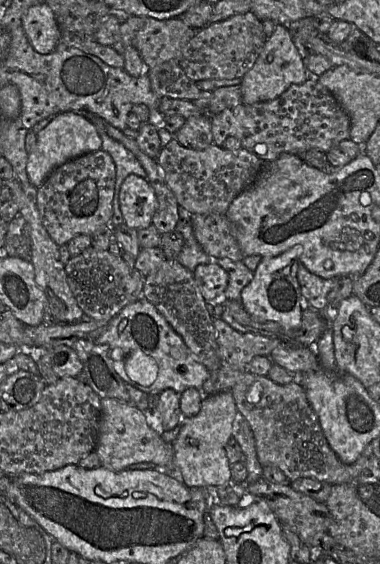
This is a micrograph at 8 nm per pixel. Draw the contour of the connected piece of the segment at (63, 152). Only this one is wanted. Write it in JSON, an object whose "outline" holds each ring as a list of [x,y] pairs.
{"outline":[[[74,111],[58,113],[51,117],[50,122],[37,134],[36,145],[28,155],[29,180],[38,188],[56,167],[83,154],[98,151],[101,147],[102,140],[91,120]]]}

